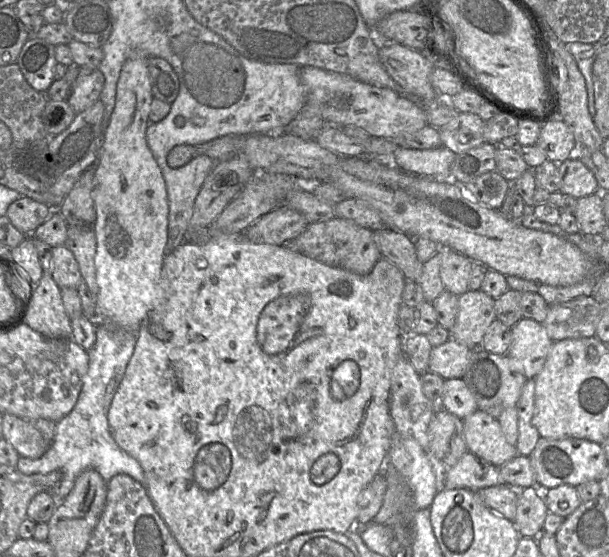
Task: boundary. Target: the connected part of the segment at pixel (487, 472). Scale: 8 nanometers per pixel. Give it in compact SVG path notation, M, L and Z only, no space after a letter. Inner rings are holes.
M467 451L453 467L446 469L443 487L480 490L490 486L506 485L498 468Z

